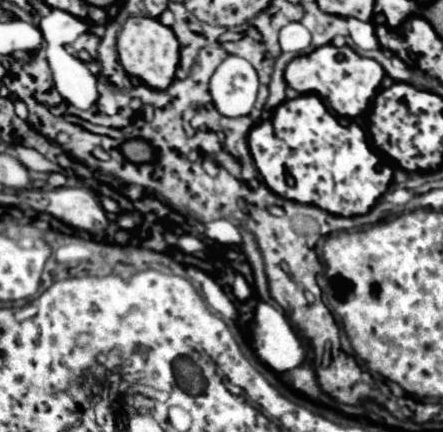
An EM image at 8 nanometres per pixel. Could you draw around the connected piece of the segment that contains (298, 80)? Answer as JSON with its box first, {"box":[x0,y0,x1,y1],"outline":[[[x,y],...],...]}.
{"box":[285,44,385,118],"outline":[[[333,44],[321,46],[321,48],[313,50],[311,54],[303,54],[303,56],[293,58],[285,70],[285,82],[293,90],[297,90],[299,94],[315,92],[325,102],[329,102],[329,106],[337,114],[351,116],[351,118],[361,116],[371,108],[373,98],[377,96],[383,78],[385,78],[385,70],[379,62],[359,56],[349,46],[337,48]]]}

